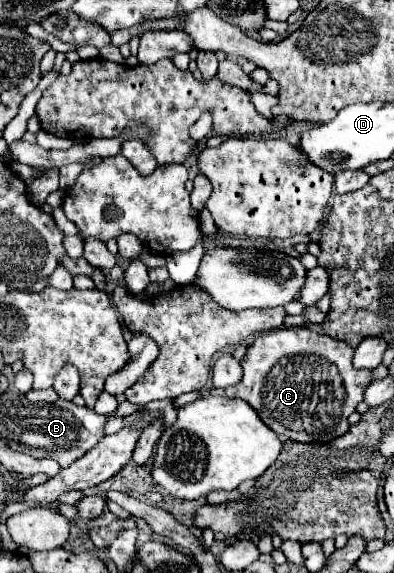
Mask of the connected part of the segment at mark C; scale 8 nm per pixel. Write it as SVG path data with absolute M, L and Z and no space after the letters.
M282 326L272 332L260 334L246 350L242 358L244 378L240 384L226 388L228 398L246 400L262 418L262 422L274 430L282 440L296 440L302 444L312 442L330 442L348 432L348 416L364 400L364 390L372 382L372 370L352 366L354 348L342 344L326 334L318 334L308 328L290 328Z

